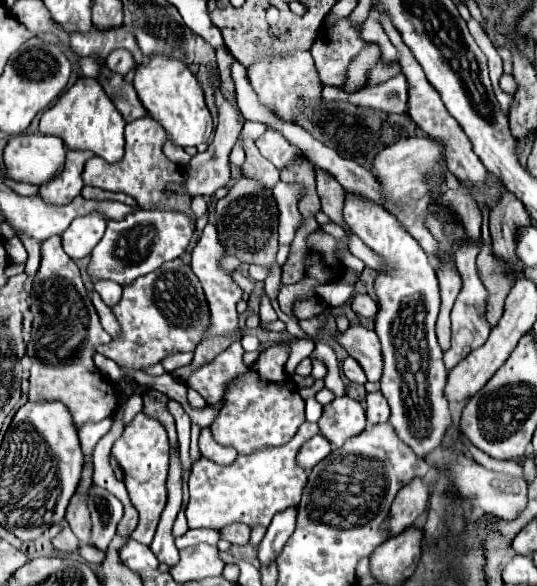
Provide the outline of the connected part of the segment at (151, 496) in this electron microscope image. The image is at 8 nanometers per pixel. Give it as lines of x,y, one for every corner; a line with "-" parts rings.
138,413
128,424
124,434
114,442
112,456
118,460
124,470
124,484
128,488
130,500
140,514
140,522
132,532
132,538
150,544
160,520
160,514
166,506
166,478
168,478
168,436
165,428
156,419

